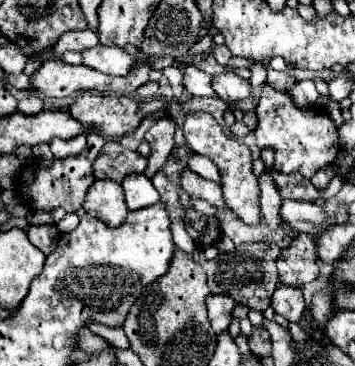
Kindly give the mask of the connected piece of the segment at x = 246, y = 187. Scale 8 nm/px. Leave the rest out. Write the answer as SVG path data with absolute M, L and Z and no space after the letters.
M188 112L184 114L184 138L196 154L210 158L222 176L224 202L236 212L248 226L260 224L260 182L252 174L252 152L246 144L232 138L224 128L206 112Z

